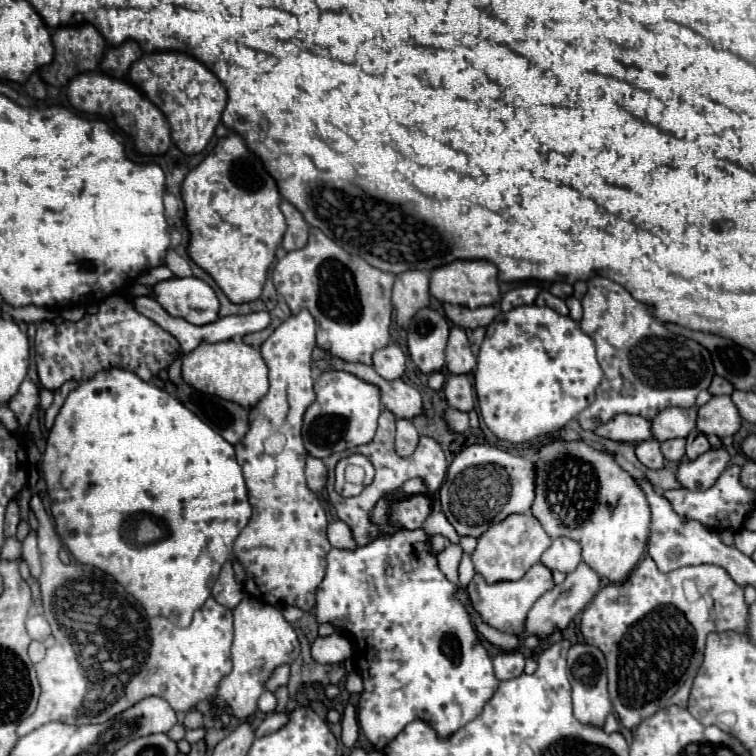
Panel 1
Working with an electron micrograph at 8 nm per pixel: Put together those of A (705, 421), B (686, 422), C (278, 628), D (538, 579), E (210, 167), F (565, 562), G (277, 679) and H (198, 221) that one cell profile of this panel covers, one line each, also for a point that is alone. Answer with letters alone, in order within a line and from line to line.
A
B
C
D
E H
F
G

